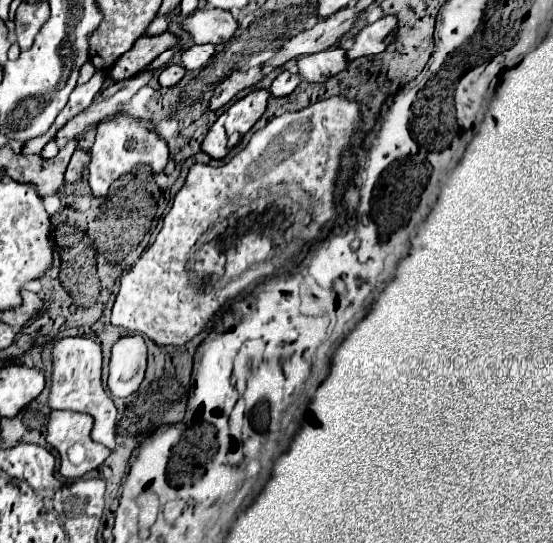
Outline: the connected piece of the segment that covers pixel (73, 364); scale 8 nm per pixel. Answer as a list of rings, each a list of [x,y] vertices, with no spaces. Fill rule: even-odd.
[[[66,337],[60,341],[52,341],[52,357],[54,357],[54,373],[50,387],[50,407],[68,409],[78,413],[88,413],[94,417],[92,439],[96,443],[106,445],[108,449],[116,447],[116,405],[110,395],[102,387],[102,349],[92,339],[82,337]]]

